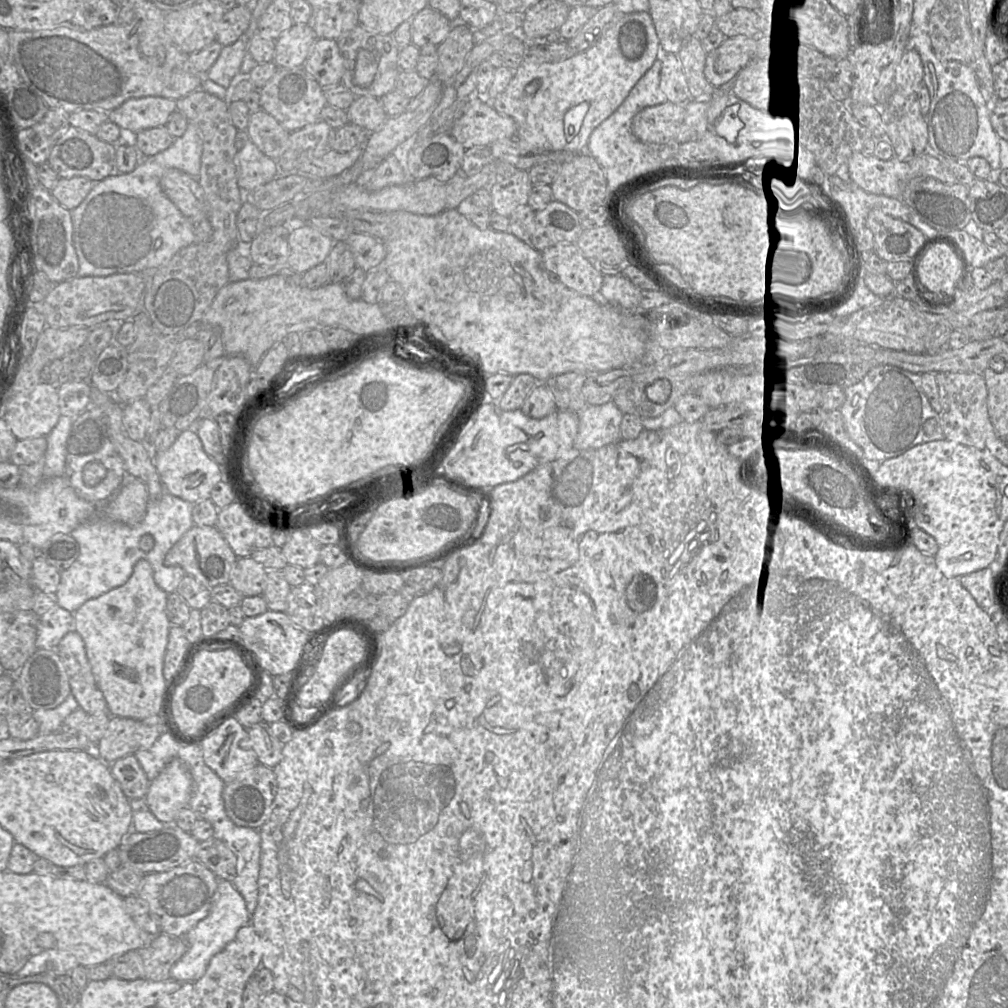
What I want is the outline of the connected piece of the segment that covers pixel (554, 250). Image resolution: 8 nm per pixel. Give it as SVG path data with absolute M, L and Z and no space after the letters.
M559 243L541 251L543 267L566 287L598 298L604 275L582 255L575 243Z

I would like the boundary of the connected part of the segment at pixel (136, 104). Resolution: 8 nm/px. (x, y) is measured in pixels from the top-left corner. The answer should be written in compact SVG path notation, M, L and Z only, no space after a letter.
M164 97L129 99L113 111L108 120L122 130L141 132L165 126L170 116L177 111L177 101Z

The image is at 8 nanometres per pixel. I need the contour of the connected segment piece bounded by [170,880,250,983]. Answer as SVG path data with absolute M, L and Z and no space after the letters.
M219 880L215 901L210 913L199 921L186 935L187 951L172 966L170 979L179 982L195 982L206 972L207 966L217 953L221 952L228 943L233 941L238 930L250 923L245 899L232 882Z

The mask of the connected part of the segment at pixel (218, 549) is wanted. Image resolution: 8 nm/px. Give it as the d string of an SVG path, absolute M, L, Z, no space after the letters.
M193 526L170 549L165 557L168 566L179 566L208 588L228 584L237 557L215 526Z

